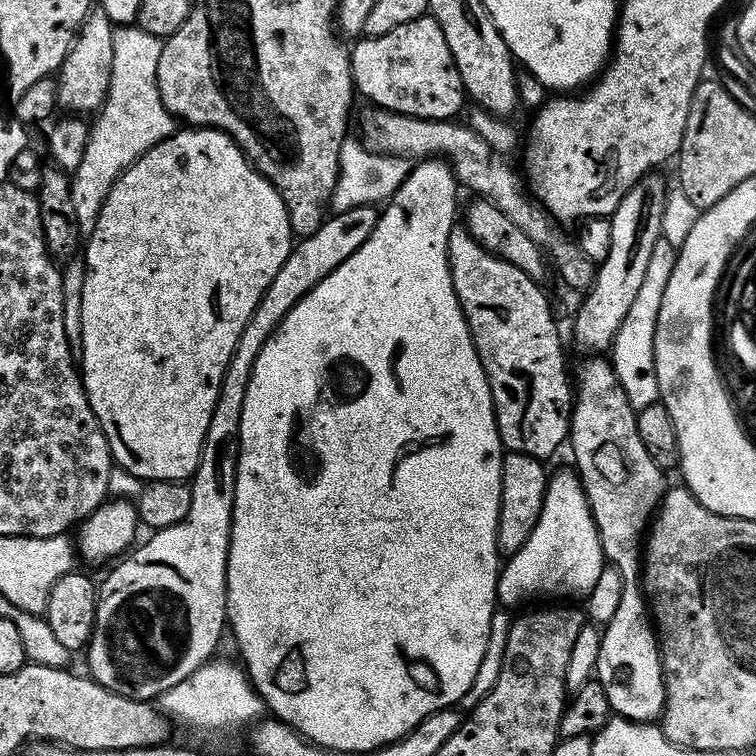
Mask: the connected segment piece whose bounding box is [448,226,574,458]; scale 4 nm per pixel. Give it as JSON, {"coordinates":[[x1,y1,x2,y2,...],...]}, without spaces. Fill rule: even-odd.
{"coordinates":[[454,226,450,230,448,269,492,391,501,445,508,452,521,452,537,458,554,455,563,444,565,447,570,436,574,388,570,383,569,369,568,372,564,369,564,348,560,345,560,332,556,329,548,296,543,292,545,289,522,274,518,266,487,252,463,226]]}

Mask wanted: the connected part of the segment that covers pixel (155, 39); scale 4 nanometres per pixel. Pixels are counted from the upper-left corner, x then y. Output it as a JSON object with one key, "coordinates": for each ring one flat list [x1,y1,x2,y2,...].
{"coordinates":[[138,29,136,32,128,32,128,40,124,40,124,72,120,72,120,64,116,64,116,72,110,70,110,86,104,99,104,105,95,113,88,130,86,142,86,154,82,154,82,163,78,170,71,173,72,197,74,198,74,215,78,217,81,233,87,234,94,230,94,221,102,210,102,202,110,194,114,182,127,168,142,154,152,149,153,141,148,136,155,137,156,131,160,134,171,135,176,128,175,117,166,110,162,98,158,94,158,58,162,47,161,37,154,34,146,34,146,30]]}

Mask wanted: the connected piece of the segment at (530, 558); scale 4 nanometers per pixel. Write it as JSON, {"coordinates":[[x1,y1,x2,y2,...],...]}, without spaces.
{"coordinates":[[575,471,569,472,552,472,548,478,548,489,544,495,544,505,542,506,542,514,538,518,538,522,534,526,534,530,530,534,530,538,526,538,526,542,522,546,522,550,518,550,514,555,507,557,503,561,500,577,496,580,496,599,505,609,512,610,515,604,524,604,527,600,532,600,535,596,580,596,587,597,590,590,594,590,594,582,598,582,598,574,602,574,602,570,606,566,604,559,604,551,602,550,602,542,598,526,592,517,592,508,588,505,588,499,584,493,584,487,580,484,580,477]]}

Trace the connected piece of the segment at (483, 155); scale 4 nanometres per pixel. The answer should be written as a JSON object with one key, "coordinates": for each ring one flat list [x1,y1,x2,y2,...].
{"coordinates":[[366,108,360,118,359,135,368,148,386,155,397,155,405,158,440,158,450,161,450,167,457,183,474,191,475,195,491,201,502,210,502,214,518,226,535,245,560,267,560,276,570,288,583,293,588,291,595,279,595,263,581,253,579,243,570,240,563,232,563,225,549,215,543,205,532,199,524,190,523,181,506,164,501,153,493,151,491,146,480,137,469,125,454,120,432,120,400,115,384,109]]}

